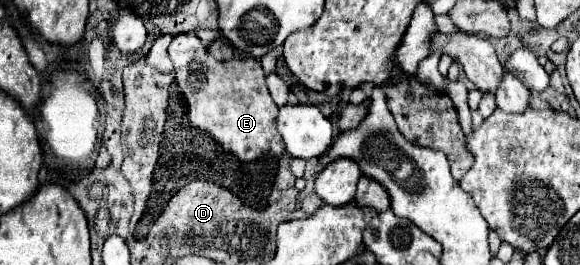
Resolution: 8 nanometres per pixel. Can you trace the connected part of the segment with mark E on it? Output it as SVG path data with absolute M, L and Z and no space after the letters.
M194 33L174 35L168 51L174 63L176 83L188 101L188 119L194 127L210 133L226 151L242 161L254 161L266 153L282 157L284 143L274 125L278 105L266 89L266 75L260 61L234 57L228 63L220 63Z

